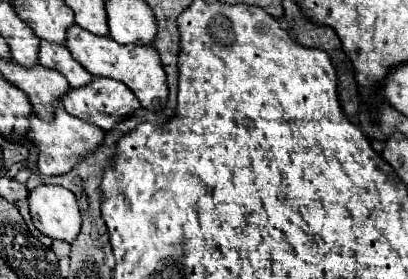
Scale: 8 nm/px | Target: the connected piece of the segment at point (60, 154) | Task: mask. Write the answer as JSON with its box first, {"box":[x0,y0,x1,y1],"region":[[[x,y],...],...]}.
{"box":[29,107,105,175],"region":[[[59,107],[55,111],[55,119],[49,123],[37,115],[29,117],[31,119],[31,131],[29,137],[35,143],[35,147],[39,147],[39,159],[37,159],[37,167],[43,175],[63,175],[69,173],[79,161],[81,157],[91,155],[101,143],[105,133],[101,129],[97,129],[95,125],[89,125],[87,121],[79,121],[77,117],[69,115],[63,107]]]}

